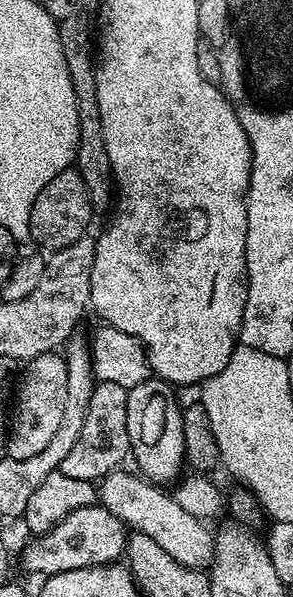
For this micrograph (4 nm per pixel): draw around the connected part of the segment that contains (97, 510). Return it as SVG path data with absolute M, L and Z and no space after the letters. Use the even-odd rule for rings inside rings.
M98 503L79 507L79 511L71 511L63 523L51 527L51 531L38 533L19 554L19 560L25 564L29 573L42 573L45 579L63 571L75 571L83 567L96 565L112 565L122 560L125 551L127 526L115 519L111 511Z

